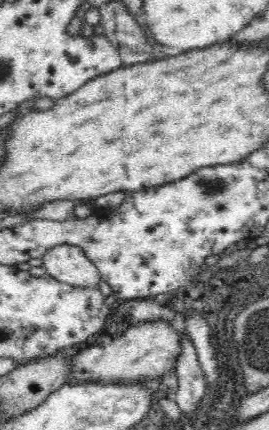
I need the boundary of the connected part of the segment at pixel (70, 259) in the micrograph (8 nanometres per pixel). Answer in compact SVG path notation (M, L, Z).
M57 244L42 256L42 266L54 279L73 287L98 287L102 276L85 252L71 244Z

